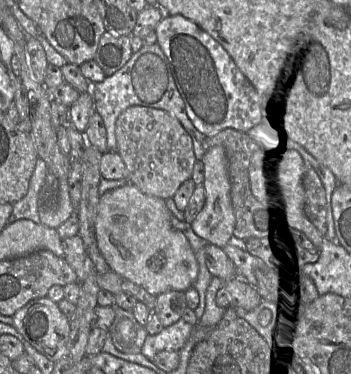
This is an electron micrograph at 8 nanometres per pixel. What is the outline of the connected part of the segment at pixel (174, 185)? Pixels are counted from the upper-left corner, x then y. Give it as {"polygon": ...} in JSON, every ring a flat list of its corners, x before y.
{"polygon":[[131,106,117,118,115,133,117,152,128,170,128,183,135,185,142,193,170,199,191,178,197,161,192,139,181,123,168,112]]}

